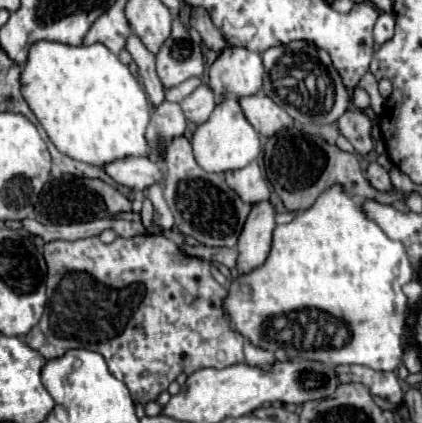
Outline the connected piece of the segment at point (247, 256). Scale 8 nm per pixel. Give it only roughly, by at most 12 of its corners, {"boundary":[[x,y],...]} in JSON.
{"boundary":[[252,207],[238,237],[240,275],[260,267],[272,247],[274,209]]}

